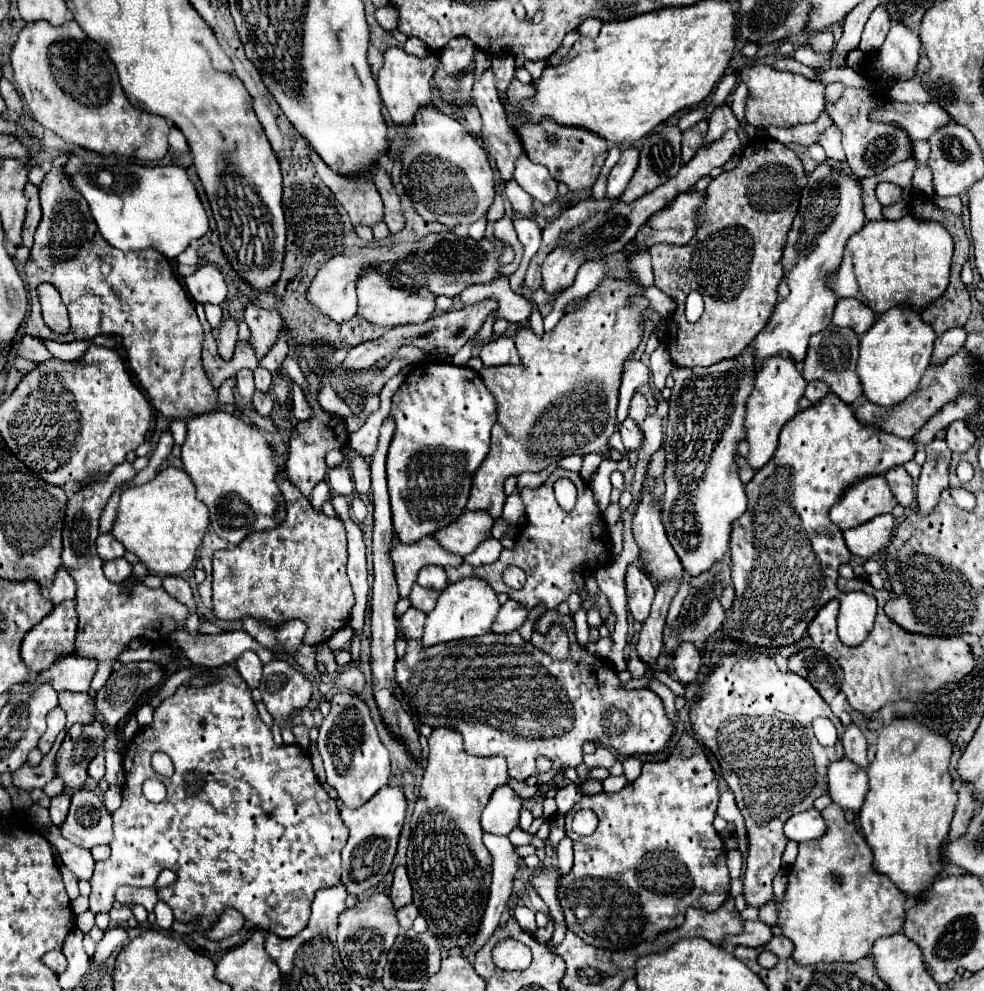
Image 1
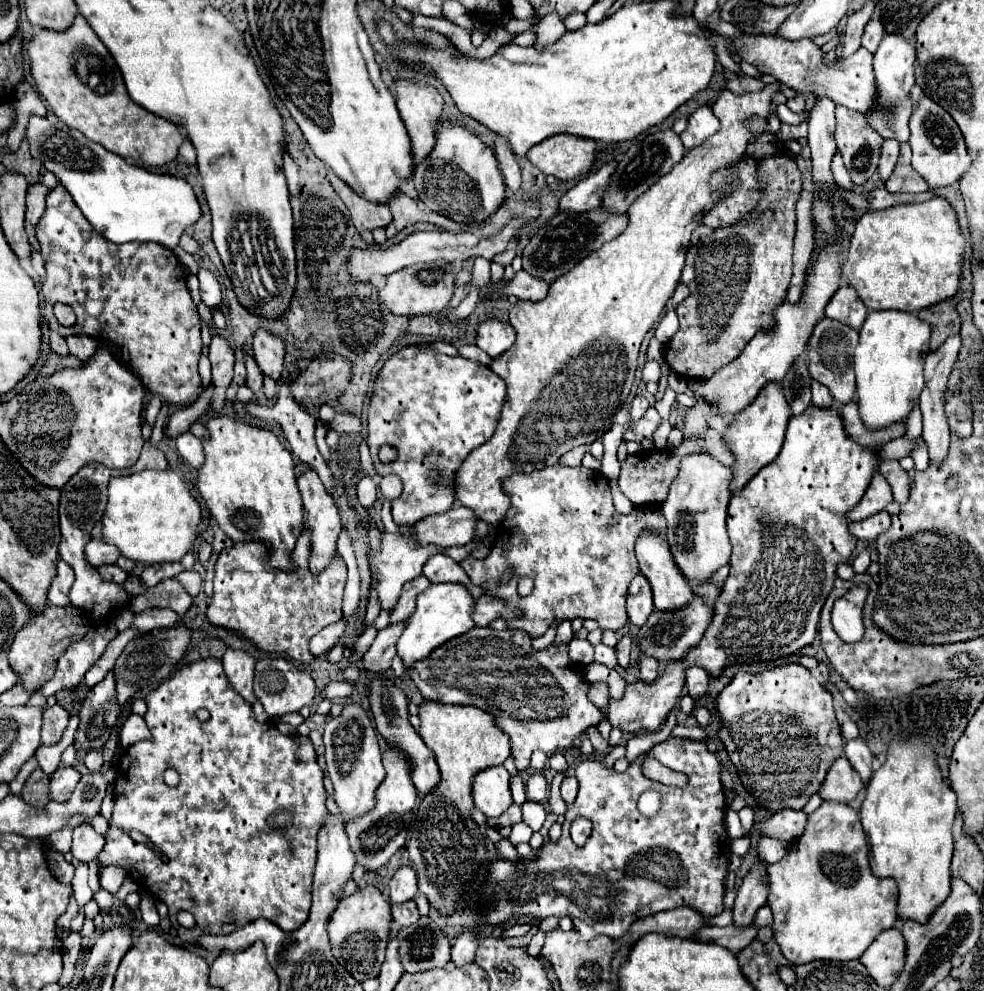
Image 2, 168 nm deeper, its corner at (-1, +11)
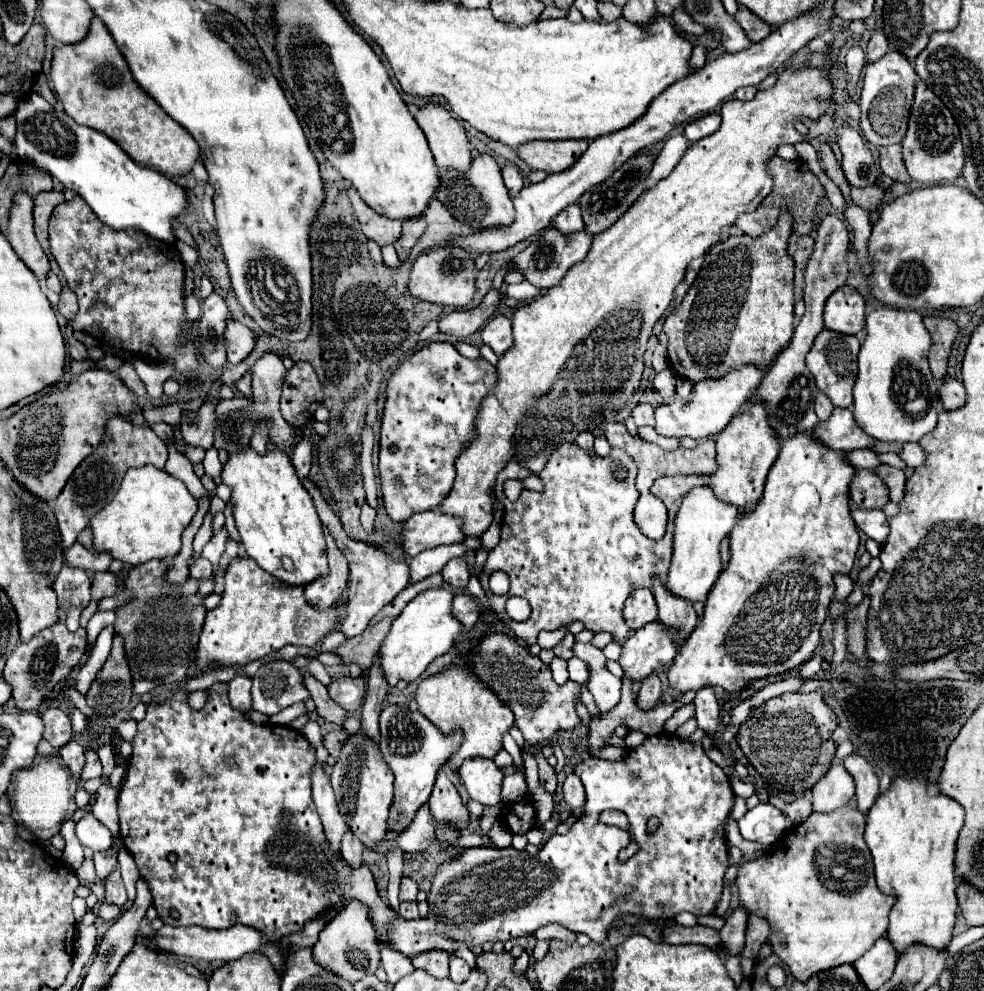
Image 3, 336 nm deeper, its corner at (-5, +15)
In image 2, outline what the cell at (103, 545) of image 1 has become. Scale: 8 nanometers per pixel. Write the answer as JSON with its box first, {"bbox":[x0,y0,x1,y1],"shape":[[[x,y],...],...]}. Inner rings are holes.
{"bbox":[85,540,119,568],"shape":[[[91,540],[85,546],[85,558],[93,568],[99,568],[103,564],[115,564],[119,550],[111,548],[111,544],[103,544],[103,540]]]}

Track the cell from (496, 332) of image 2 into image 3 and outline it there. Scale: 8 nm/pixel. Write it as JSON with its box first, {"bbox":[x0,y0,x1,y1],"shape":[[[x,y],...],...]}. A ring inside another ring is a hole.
{"bbox":[483,316,513,356],"shape":[[[493,316],[483,328],[483,342],[493,348],[497,356],[503,356],[509,348],[513,348],[511,322],[505,316]]]}

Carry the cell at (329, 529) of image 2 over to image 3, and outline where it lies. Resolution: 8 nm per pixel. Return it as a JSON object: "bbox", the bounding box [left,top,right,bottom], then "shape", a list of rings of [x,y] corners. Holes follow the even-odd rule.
{"bbox":[305,526,347,608],"shape":[[[323,526],[325,542],[327,542],[327,558],[329,558],[329,574],[321,576],[321,580],[313,580],[305,586],[305,598],[309,604],[315,604],[319,608],[327,608],[333,604],[347,586],[347,560],[339,548],[335,548],[335,540],[331,532]]]}

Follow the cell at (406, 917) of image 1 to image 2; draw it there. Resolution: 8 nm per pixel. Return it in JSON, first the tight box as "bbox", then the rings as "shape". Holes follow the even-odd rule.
{"bbox":[391,900,419,928],"shape":[[[415,900],[401,902],[401,904],[391,904],[391,914],[393,914],[393,922],[401,928],[417,924],[417,920],[419,920],[419,910],[415,906]]]}

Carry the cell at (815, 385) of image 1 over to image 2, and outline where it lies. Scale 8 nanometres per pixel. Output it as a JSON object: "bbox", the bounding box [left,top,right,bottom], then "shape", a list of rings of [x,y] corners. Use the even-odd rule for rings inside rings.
{"bbox":[811,382,833,408],"shape":[[[811,382],[811,390],[813,390],[813,404],[817,408],[831,408],[833,406],[833,398],[831,394],[827,392],[827,388],[823,388],[823,384],[819,382]]]}

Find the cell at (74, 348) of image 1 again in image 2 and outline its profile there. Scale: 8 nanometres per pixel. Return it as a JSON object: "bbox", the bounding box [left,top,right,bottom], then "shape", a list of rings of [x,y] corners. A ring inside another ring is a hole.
{"bbox":[67,336,97,362],"shape":[[[69,336],[67,344],[69,344],[69,352],[83,362],[87,362],[97,350],[97,340],[89,336]]]}

